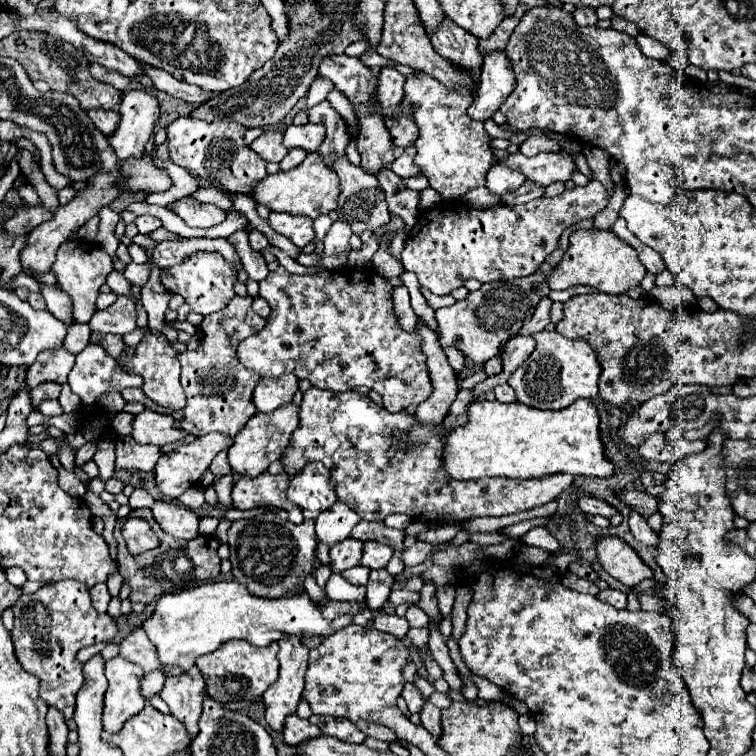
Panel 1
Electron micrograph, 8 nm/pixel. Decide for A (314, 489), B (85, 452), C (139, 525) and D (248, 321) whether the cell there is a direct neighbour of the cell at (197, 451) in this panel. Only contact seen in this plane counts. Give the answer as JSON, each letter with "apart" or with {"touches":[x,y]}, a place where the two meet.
{"A":"apart","B":"apart","C":"apart","D":{"touches":[218,432]}}

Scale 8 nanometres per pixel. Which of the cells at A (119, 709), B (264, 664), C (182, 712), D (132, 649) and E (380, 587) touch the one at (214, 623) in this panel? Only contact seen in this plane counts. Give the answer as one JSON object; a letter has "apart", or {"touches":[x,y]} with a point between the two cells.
{"A":{"touches":[139,688]},"B":{"touches":[234,640]},"C":{"touches":[163,686]},"D":{"touches":[152,648]},"E":{"touches":[371,608]}}

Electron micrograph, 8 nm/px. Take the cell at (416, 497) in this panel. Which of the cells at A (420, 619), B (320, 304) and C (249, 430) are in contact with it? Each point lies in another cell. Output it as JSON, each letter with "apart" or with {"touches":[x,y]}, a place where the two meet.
{"A":"apart","B":{"touches":[331,390]},"C":{"touches":[292,433]}}

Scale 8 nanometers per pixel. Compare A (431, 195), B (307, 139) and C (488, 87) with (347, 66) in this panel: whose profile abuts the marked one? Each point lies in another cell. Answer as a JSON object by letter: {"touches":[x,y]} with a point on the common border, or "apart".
{"A":"apart","B":"apart","C":"apart"}

